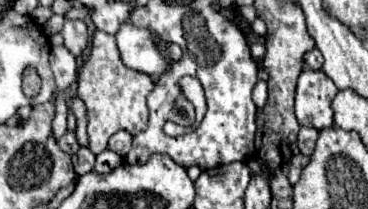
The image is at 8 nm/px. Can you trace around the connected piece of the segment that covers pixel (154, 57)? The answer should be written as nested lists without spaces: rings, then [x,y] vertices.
[[[126,22],[118,34],[118,50],[124,64],[132,70],[150,74],[156,78],[162,76],[170,68],[170,58],[160,50],[160,38],[152,30],[142,30]]]

